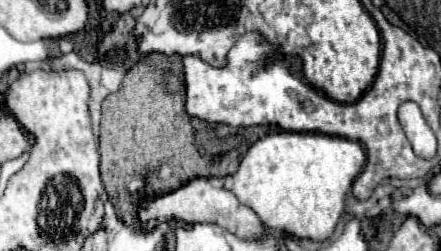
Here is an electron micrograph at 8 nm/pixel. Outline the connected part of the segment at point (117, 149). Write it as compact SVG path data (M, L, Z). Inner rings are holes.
M153 53L151 61L159 63L159 73L153 73L147 61L137 63L127 71L121 89L109 95L101 107L101 179L117 211L131 205L137 213L139 203L167 195L195 177L221 175L219 165L213 159L203 159L193 143L195 129L193 117L185 111L181 57ZM123 187L129 191L131 201L121 205L115 203L115 193L119 197L123 193L119 189Z

